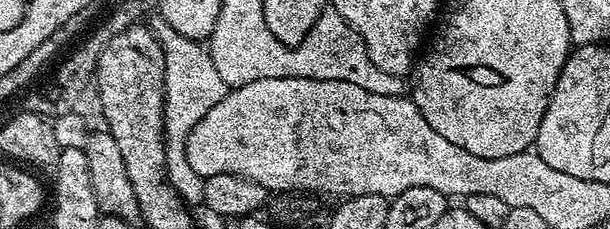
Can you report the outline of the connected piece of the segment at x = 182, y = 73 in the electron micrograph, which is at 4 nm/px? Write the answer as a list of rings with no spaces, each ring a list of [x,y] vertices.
[[[156,18],[150,27],[156,34],[156,40],[162,46],[164,55],[164,138],[166,147],[166,179],[172,189],[179,194],[189,206],[199,205],[204,199],[204,177],[190,166],[186,158],[184,144],[190,130],[206,116],[209,110],[218,106],[222,98],[230,91],[226,82],[218,75],[218,69],[210,58],[203,43],[190,40],[178,34],[165,20]]]

